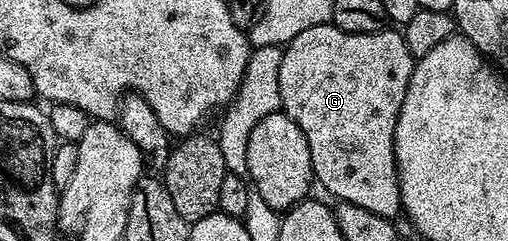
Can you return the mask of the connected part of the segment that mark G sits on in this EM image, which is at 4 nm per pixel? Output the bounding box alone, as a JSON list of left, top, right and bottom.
[280,22,415,220]

